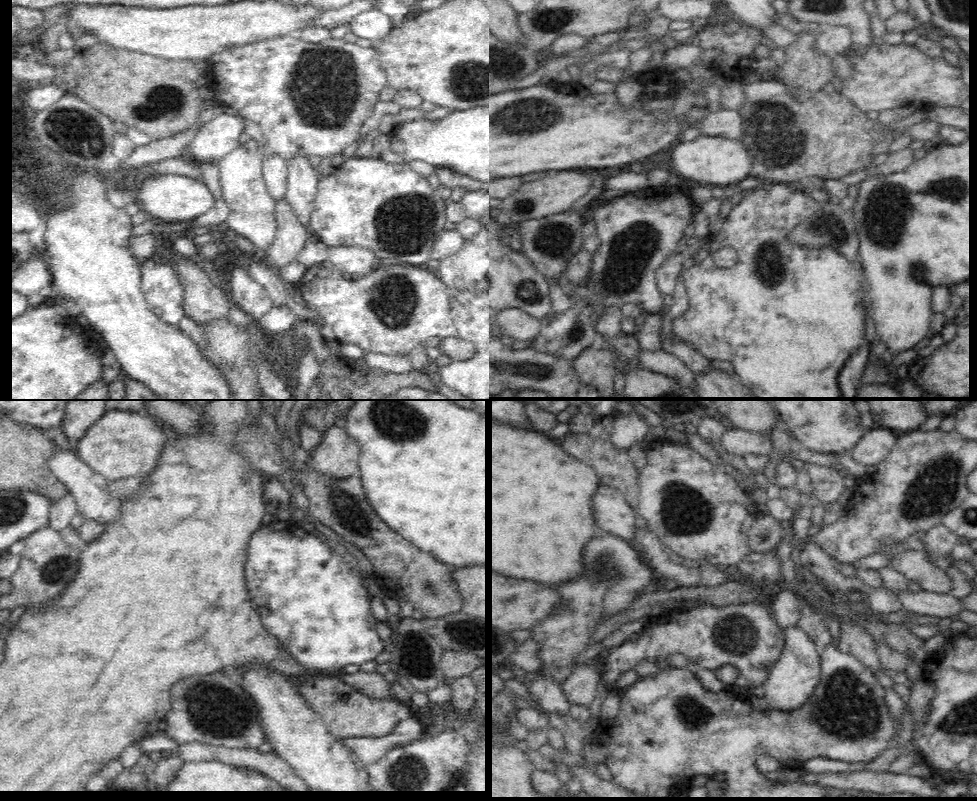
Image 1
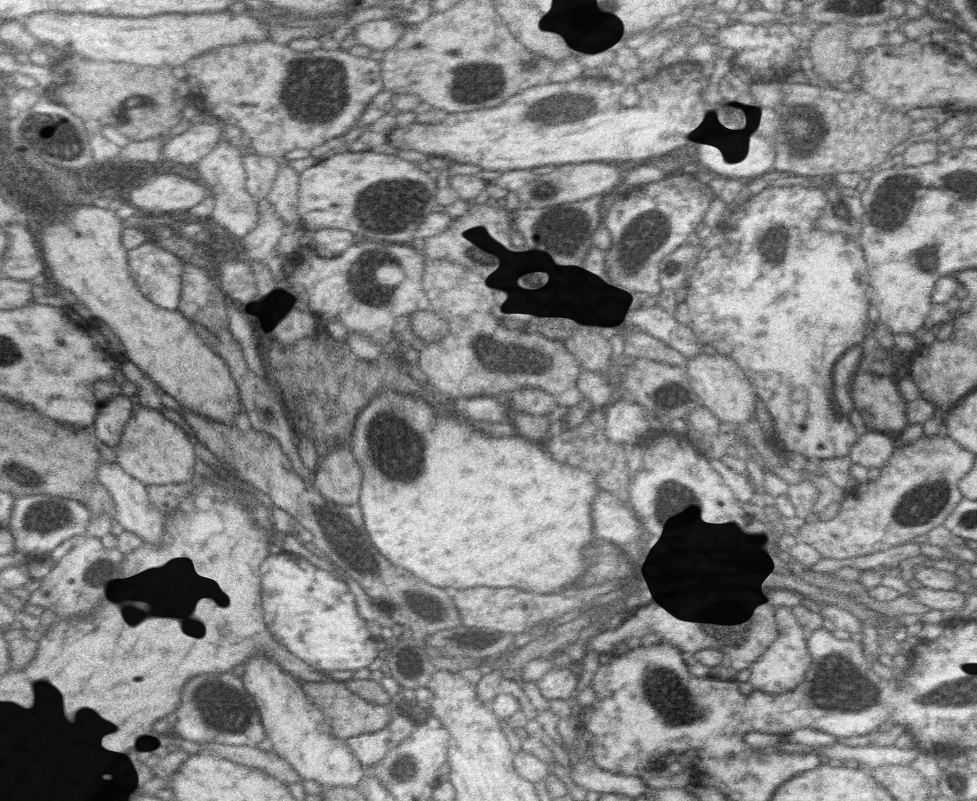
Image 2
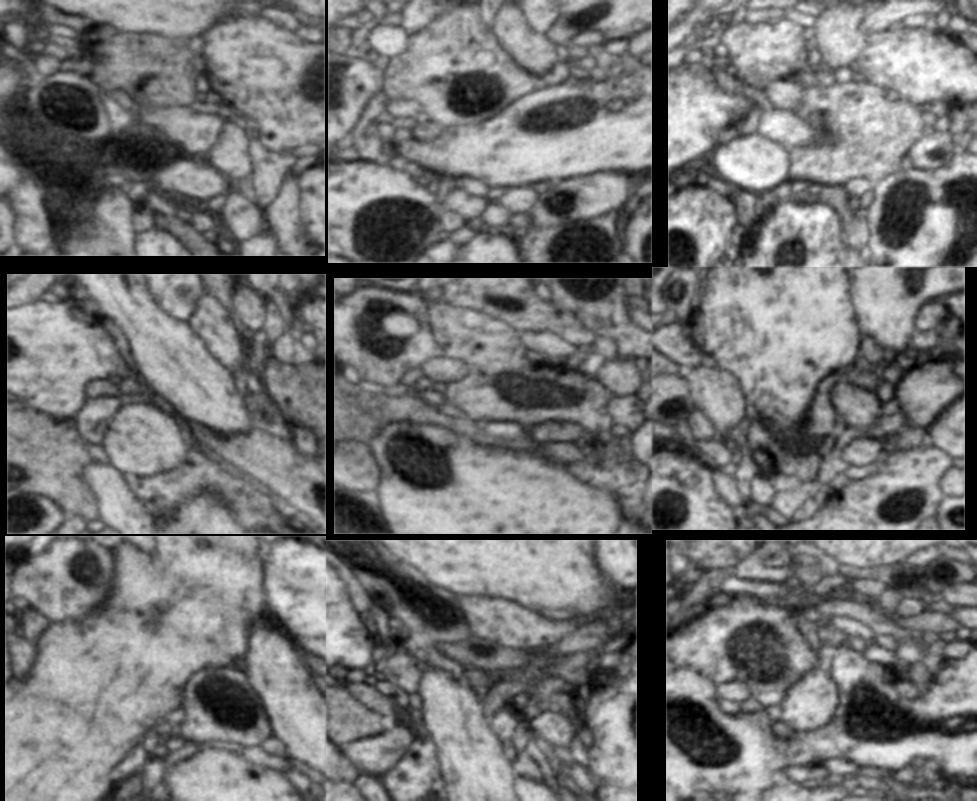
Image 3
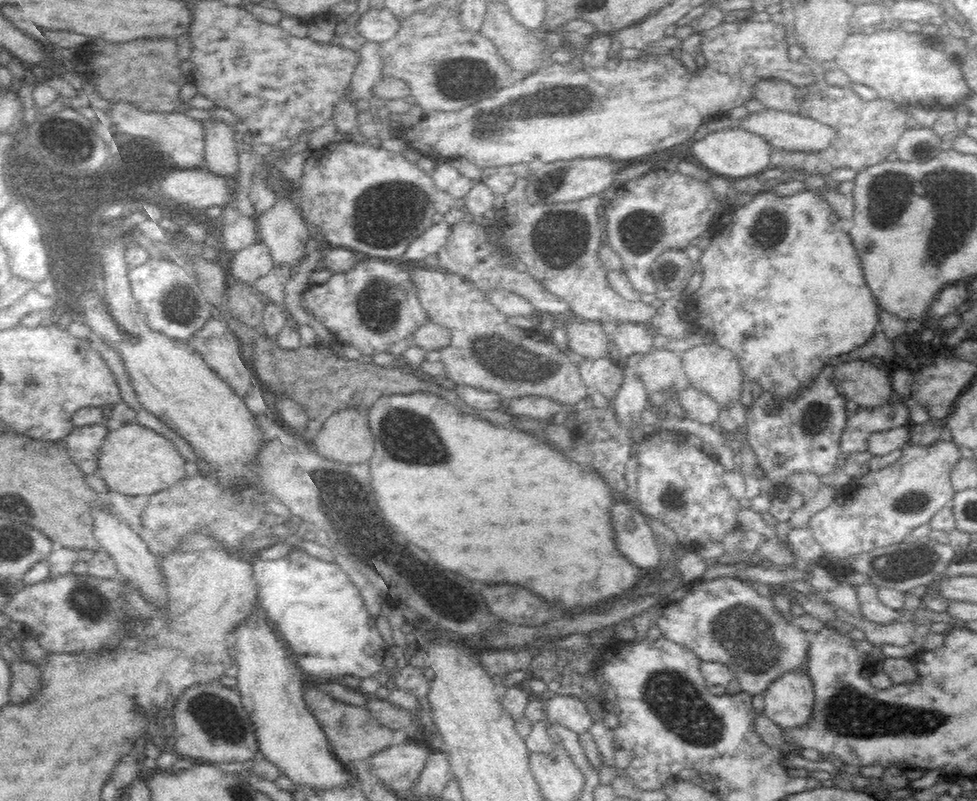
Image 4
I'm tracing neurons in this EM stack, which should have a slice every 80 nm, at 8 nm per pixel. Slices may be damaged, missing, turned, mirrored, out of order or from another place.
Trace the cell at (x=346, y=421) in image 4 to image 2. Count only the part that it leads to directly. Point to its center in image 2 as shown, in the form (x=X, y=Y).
(x=340, y=479)

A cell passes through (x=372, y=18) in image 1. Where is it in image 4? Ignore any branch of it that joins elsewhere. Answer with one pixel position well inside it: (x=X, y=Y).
(x=378, y=24)

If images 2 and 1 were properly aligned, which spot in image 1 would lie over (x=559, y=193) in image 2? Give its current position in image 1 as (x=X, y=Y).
(x=546, y=202)

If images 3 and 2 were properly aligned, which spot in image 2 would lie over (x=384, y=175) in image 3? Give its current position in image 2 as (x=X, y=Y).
(x=384, y=159)

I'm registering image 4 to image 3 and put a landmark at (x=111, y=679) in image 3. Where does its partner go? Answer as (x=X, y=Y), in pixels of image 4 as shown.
(x=104, y=699)

